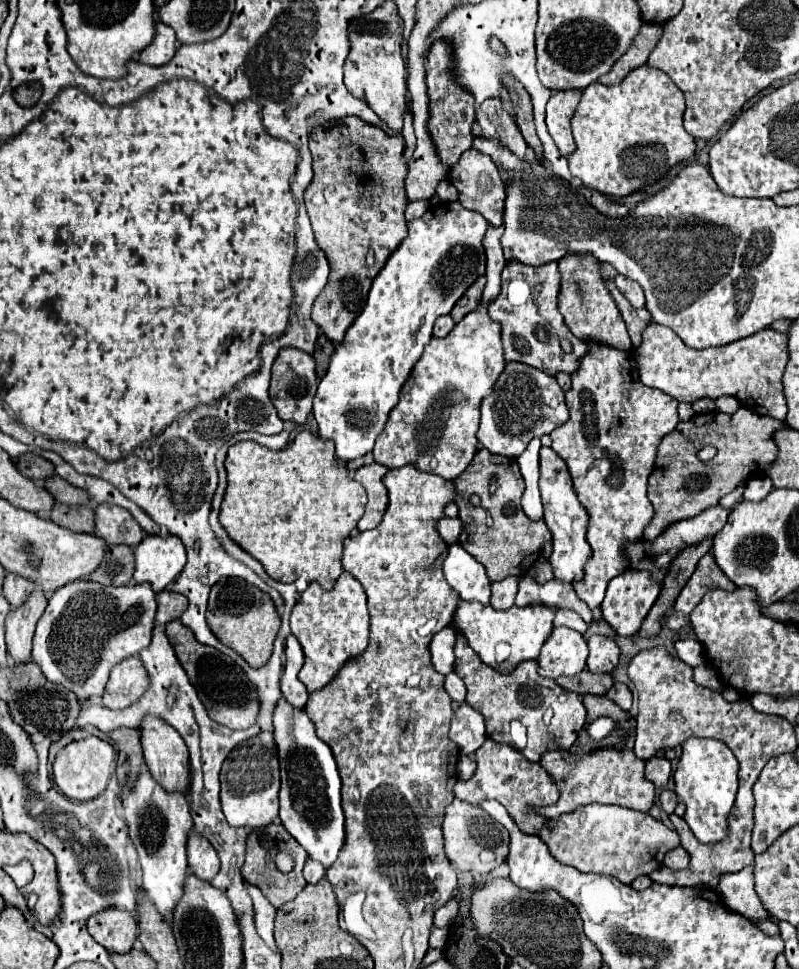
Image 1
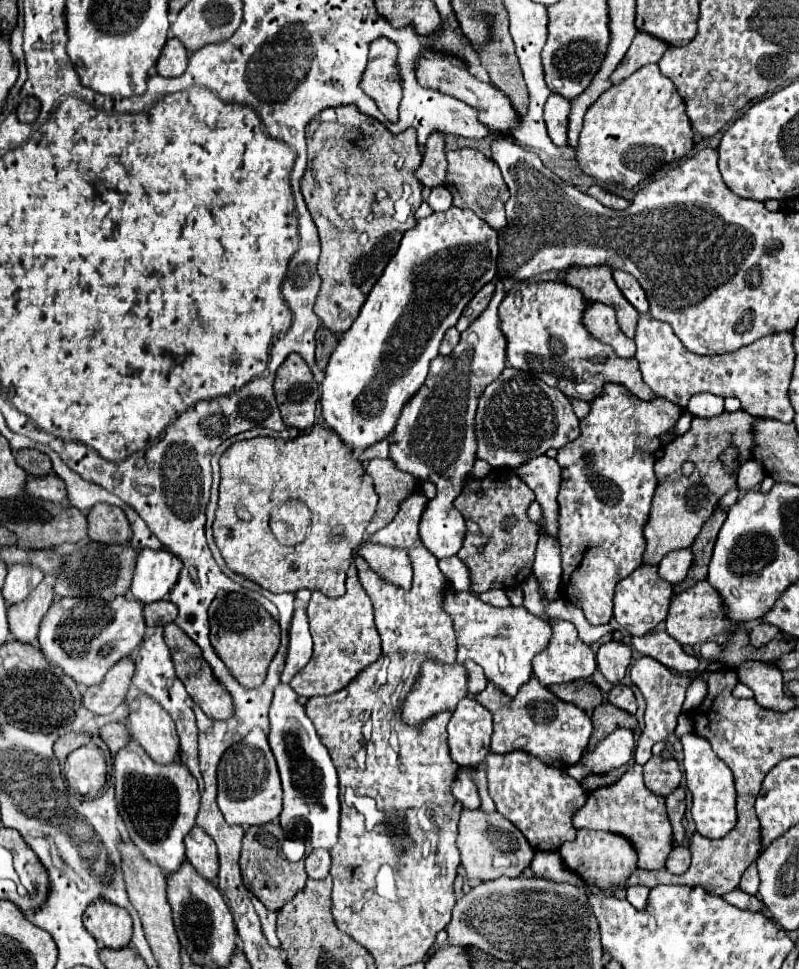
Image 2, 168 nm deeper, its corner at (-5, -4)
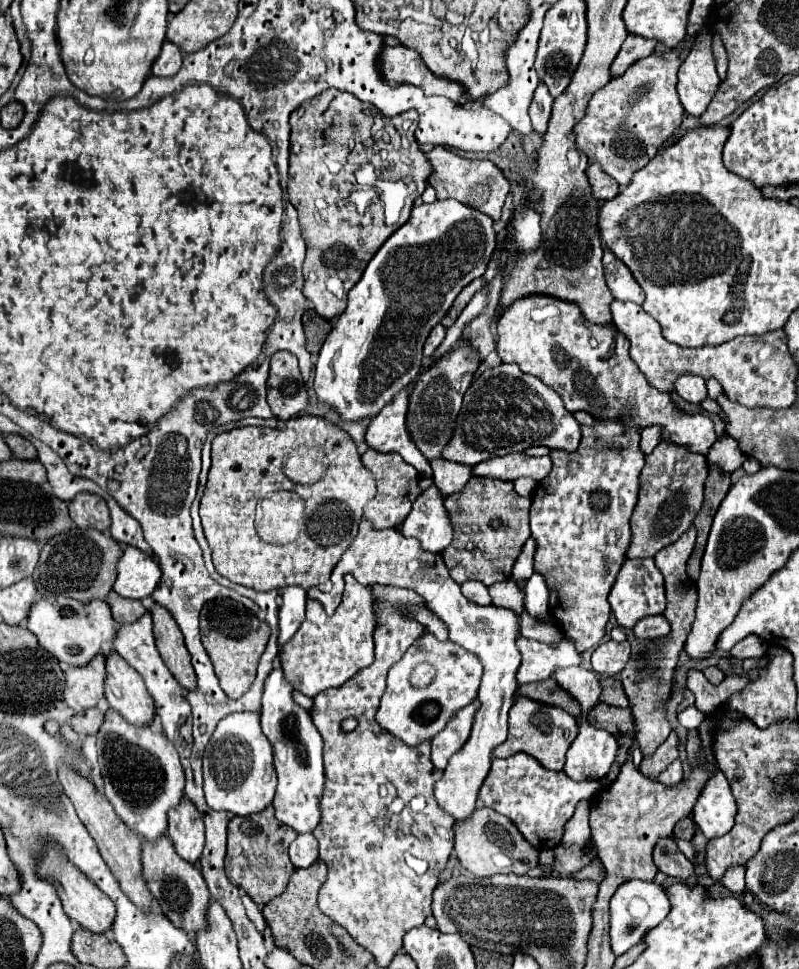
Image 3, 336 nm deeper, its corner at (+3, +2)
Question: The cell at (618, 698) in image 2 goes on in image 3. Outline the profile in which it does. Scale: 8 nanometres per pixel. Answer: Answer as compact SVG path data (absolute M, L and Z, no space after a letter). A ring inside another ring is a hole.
M601 677L601 689L603 689L599 697L601 703L607 703L613 707L629 707L629 701L617 677Z

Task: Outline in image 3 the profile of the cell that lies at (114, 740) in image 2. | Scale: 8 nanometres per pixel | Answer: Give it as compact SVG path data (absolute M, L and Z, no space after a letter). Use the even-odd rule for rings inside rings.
M91 707L91 709L81 711L81 715L75 713L71 719L71 727L79 735L95 735L99 731L99 725L103 723L103 717L105 715L97 707Z

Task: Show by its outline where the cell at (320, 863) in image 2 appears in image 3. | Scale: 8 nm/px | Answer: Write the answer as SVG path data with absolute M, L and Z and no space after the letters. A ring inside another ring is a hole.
M311 833L309 835L297 835L297 839L289 847L289 857L291 857L291 863L295 867L313 865L317 861L317 853L319 853L319 845Z

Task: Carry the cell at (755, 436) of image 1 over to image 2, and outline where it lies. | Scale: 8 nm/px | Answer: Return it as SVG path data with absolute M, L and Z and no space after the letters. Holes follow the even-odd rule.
M725 411L713 419L695 417L687 433L679 435L677 439L673 439L671 443L663 447L663 455L655 463L657 491L653 497L649 523L645 527L645 539L647 539L647 549L643 555L645 565L659 565L659 561L667 553L691 547L703 523L717 509L719 499L727 491L731 491L731 487L733 489L737 487L739 467L747 463L755 451L755 431L751 431L753 423L755 423L755 417L747 415L745 411L737 411L737 413ZM731 445L739 453L735 471L727 471L721 461L721 453L725 453L725 449L729 449ZM683 461L695 463L693 475L689 477L683 475L681 471Z

